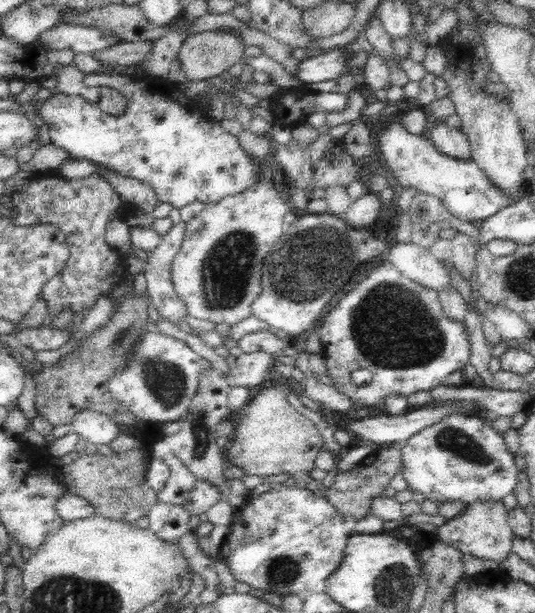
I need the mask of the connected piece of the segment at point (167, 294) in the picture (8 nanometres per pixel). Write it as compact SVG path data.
M183 221L173 225L162 236L161 243L149 253L146 264L143 265L150 301L161 319L173 325L185 323L188 315L187 306L174 289L171 277L172 261L185 239L185 225Z

